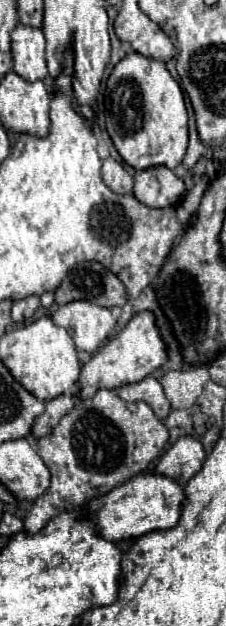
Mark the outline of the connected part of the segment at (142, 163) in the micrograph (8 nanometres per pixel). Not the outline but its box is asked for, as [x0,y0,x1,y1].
[104,52,188,170]

